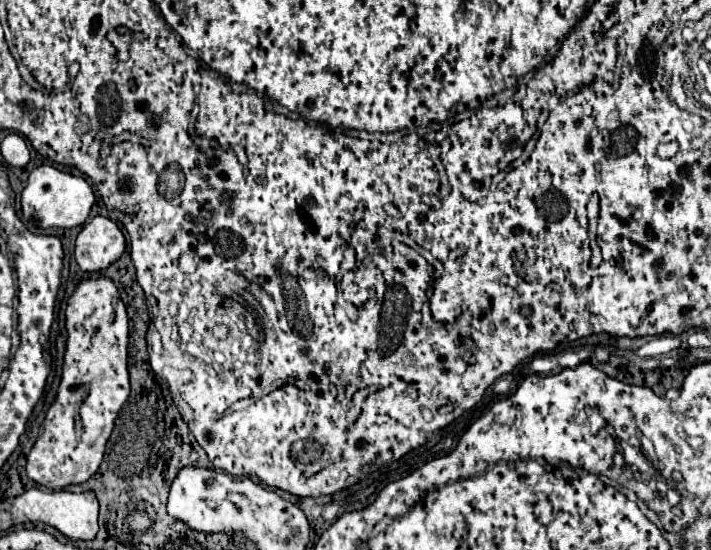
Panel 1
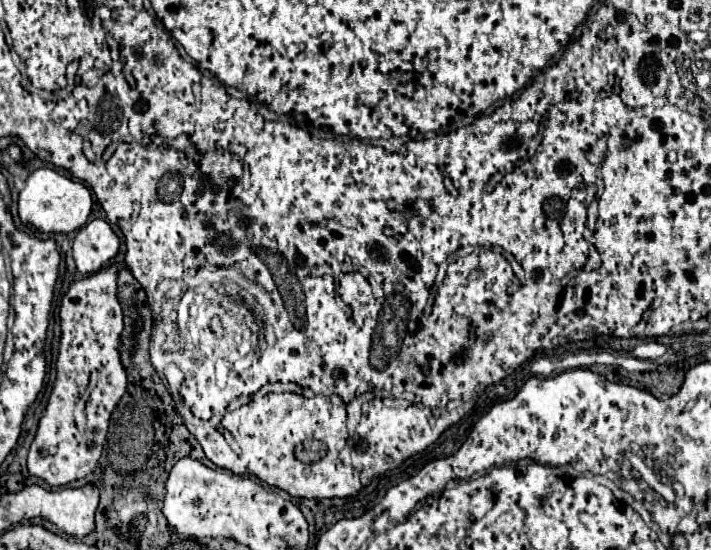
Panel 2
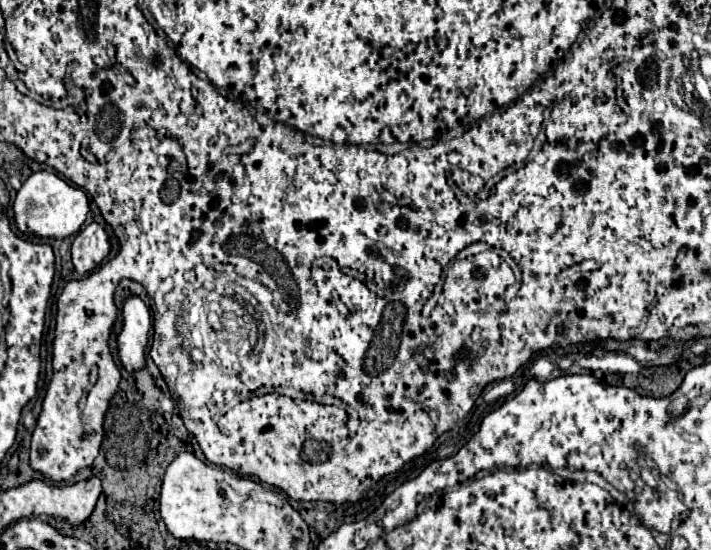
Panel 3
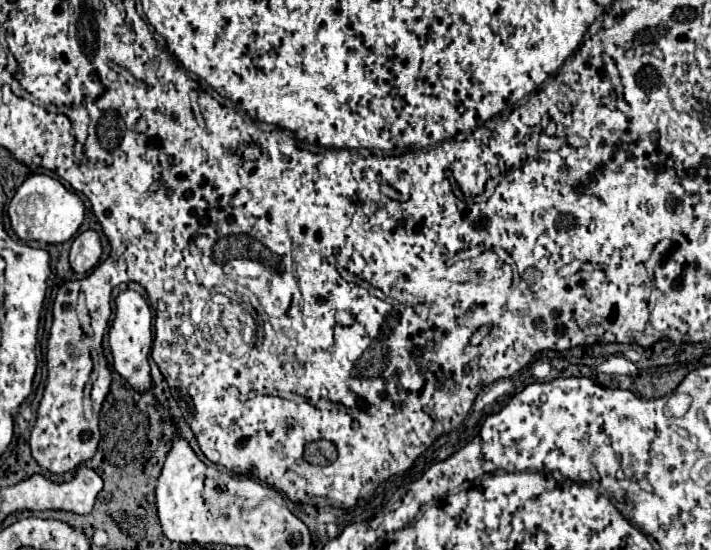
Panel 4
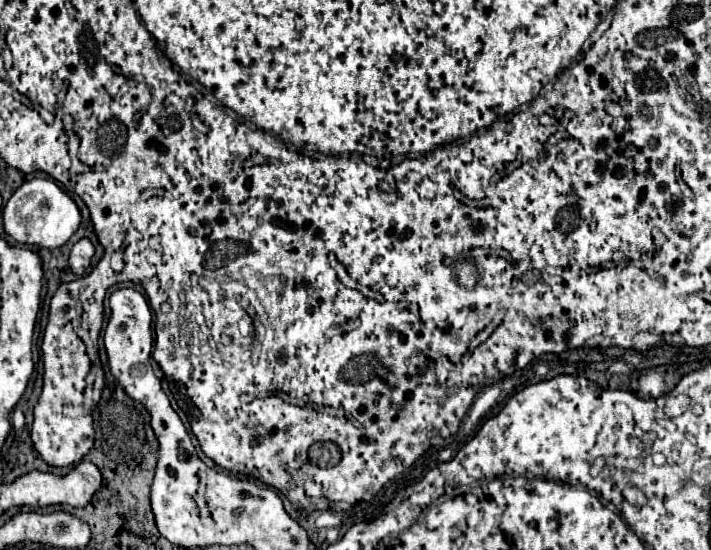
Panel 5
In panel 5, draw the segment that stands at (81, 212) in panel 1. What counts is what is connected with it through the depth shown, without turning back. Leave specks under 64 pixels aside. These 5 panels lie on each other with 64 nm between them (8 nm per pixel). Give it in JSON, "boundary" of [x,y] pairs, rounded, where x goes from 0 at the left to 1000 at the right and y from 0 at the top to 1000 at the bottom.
{"boundary":[[[70,324],[37,327],[11,364],[3,385],[6,418],[28,444],[51,444],[62,451],[84,451],[113,411],[113,378],[107,367]]]}

